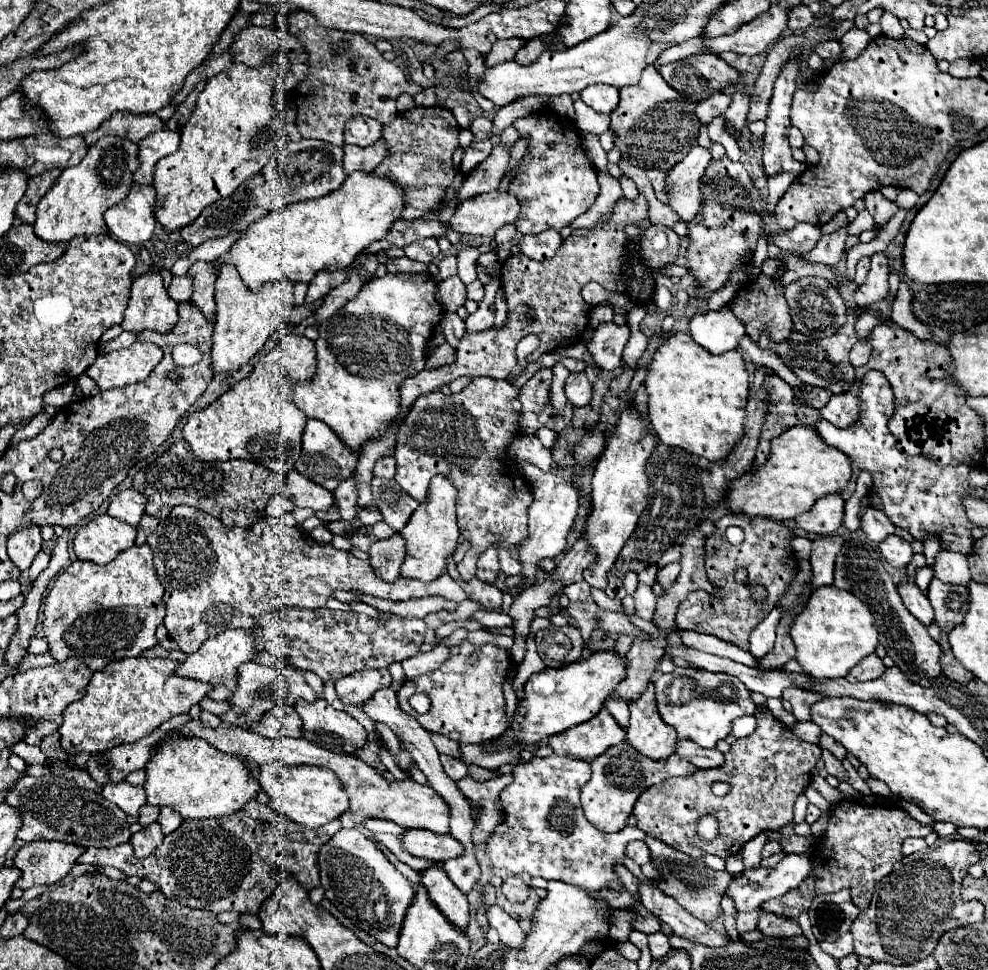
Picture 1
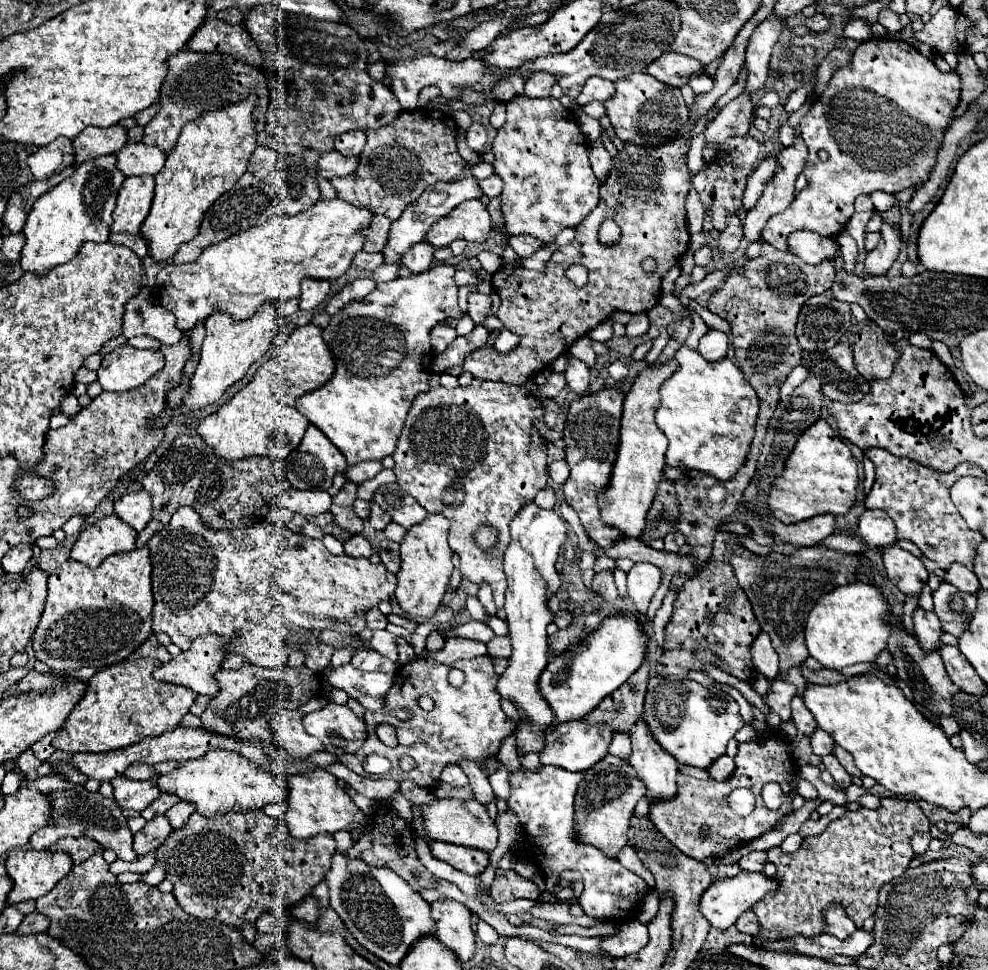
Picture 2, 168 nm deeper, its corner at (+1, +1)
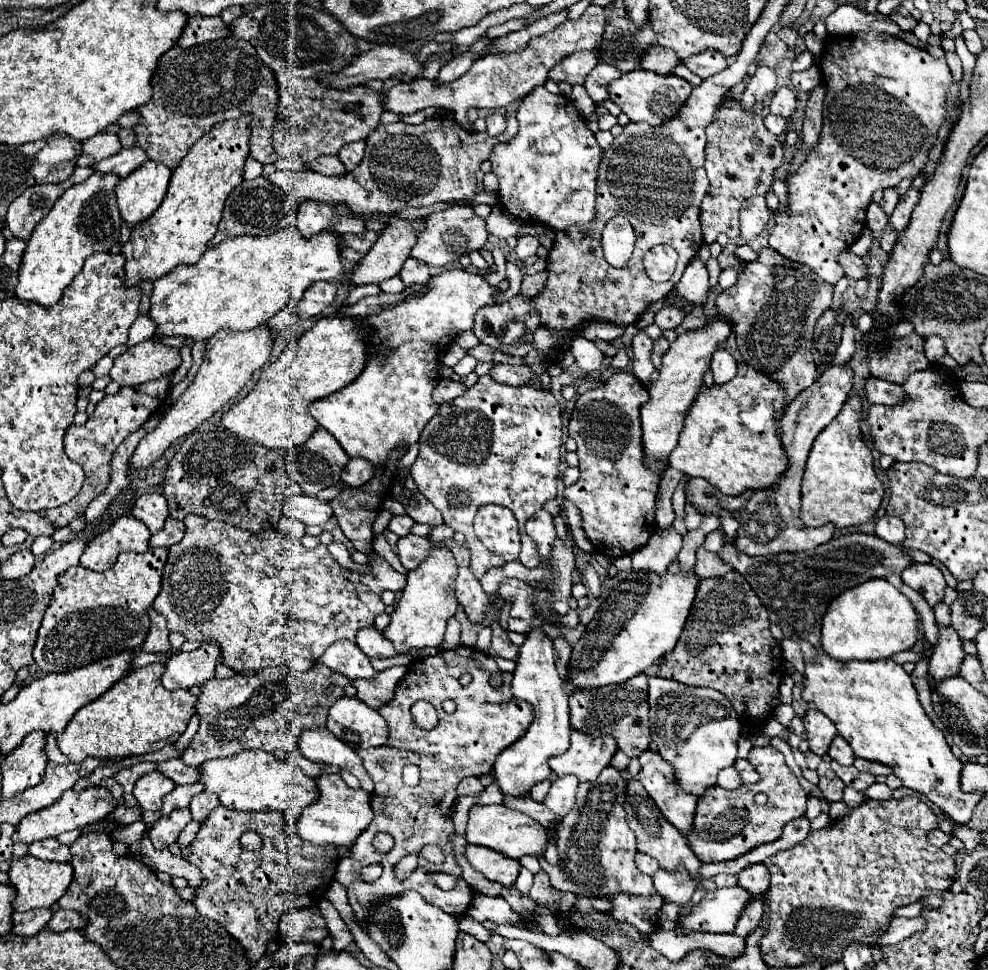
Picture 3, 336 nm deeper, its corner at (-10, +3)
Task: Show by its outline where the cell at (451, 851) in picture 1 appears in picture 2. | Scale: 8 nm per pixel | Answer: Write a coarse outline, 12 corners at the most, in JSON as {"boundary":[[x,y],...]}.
{"boundary":[[432,841],[436,859],[466,875],[480,875],[490,855],[478,849]]}

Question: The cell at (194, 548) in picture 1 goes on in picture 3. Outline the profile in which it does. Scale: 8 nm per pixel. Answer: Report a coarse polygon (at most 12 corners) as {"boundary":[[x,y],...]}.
{"boundary":[[199,515],[153,609],[233,671],[355,643],[407,579]]}

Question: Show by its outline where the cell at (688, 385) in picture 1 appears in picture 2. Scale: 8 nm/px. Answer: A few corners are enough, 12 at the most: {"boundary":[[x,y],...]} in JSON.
{"boundary":[[686,345],[656,425],[666,465],[728,481],[760,399],[730,359]]}

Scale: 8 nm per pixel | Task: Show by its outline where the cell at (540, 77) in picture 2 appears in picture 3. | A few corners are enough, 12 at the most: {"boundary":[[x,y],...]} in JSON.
{"boundary":[[595,51],[575,53],[549,71],[555,83],[585,83]]}

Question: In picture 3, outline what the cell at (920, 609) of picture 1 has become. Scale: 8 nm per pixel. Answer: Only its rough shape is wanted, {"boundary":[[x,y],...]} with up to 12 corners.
{"boundary":[[939,627],[929,685],[959,675],[965,651],[953,627]]}

